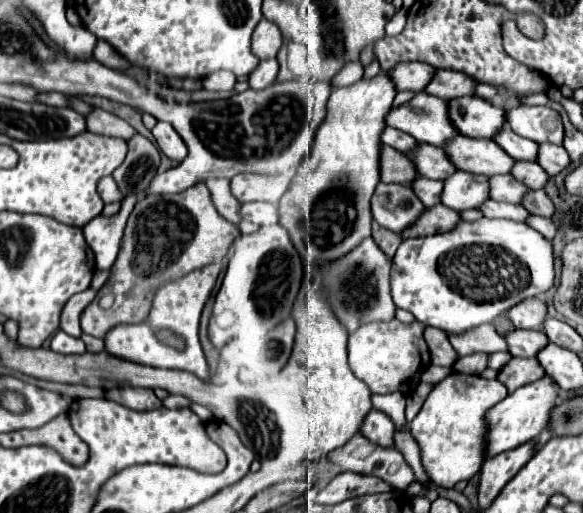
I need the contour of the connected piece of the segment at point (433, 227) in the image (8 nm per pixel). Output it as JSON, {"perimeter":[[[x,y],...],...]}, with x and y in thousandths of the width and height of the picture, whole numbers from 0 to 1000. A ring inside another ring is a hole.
{"perimeter":[[[751,398],[744,405],[727,409],[727,417],[717,425],[714,437],[696,444],[690,452],[690,464],[714,464],[714,460],[738,460],[751,452],[772,452],[772,444],[782,444],[789,433],[789,417],[775,405],[765,405],[762,398]]]}

